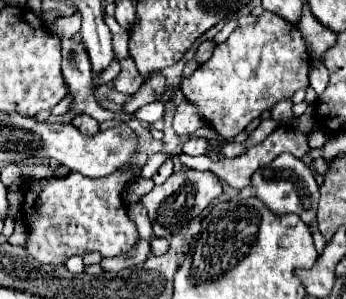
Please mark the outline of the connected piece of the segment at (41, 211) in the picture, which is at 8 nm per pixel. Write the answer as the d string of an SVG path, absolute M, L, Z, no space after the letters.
M118 171L104 179L88 179L80 173L50 177L24 185L24 219L28 223L26 251L40 263L62 265L70 255L98 251L102 257L126 253L136 241L136 225L128 219L122 193L132 173Z

